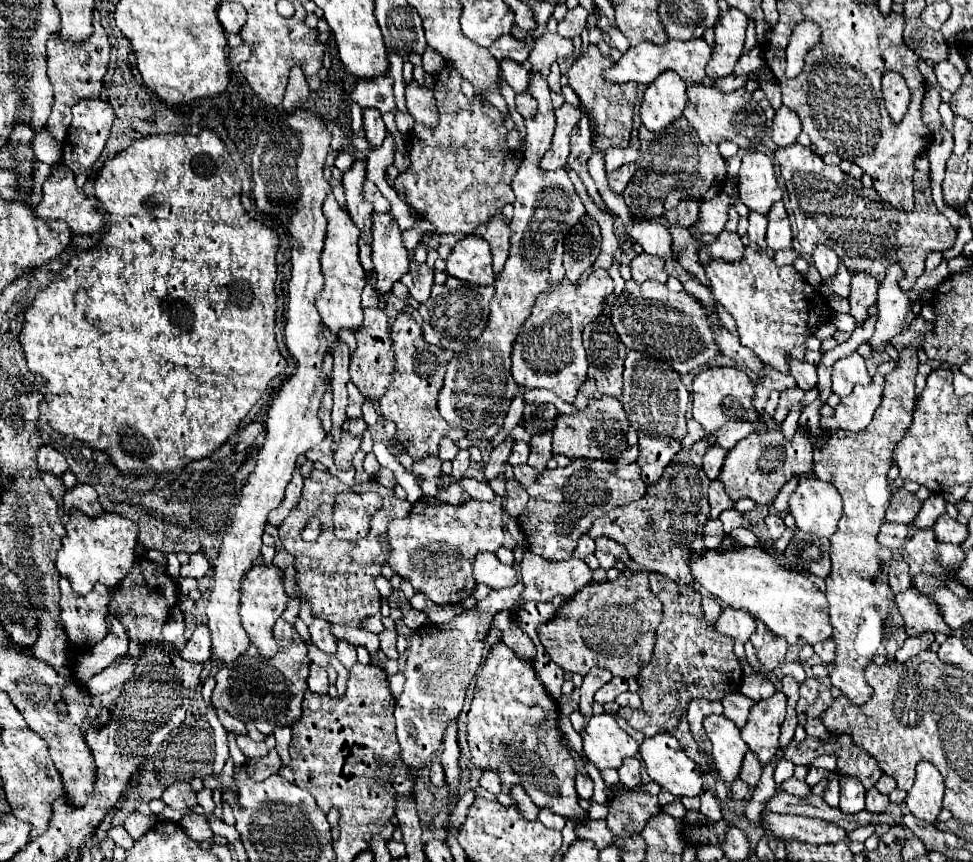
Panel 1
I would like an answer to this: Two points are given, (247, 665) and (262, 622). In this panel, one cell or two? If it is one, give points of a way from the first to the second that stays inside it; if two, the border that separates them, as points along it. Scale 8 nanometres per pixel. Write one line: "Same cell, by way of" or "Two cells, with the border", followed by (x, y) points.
Two cells, with the border (251, 645), (254, 645), (258, 649), (258, 652), (264, 658), (273, 658), (277, 654), (278, 645), (274, 640), (272, 630), (274, 624), (281, 617)

